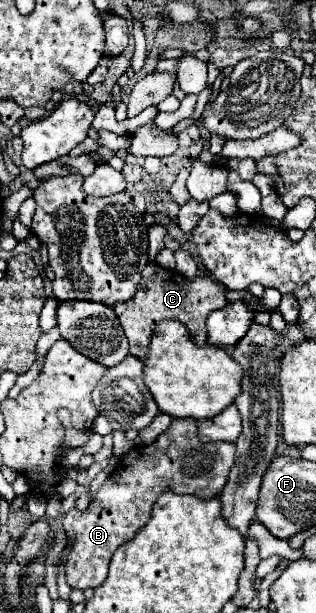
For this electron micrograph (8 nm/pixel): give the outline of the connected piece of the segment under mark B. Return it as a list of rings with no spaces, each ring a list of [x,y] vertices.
[[[174,418],[168,432],[158,436],[150,446],[134,446],[120,458],[116,470],[100,486],[92,504],[82,512],[72,508],[64,516],[62,526],[72,544],[64,570],[66,584],[78,590],[102,586],[112,554],[132,540],[150,520],[152,506],[162,492],[172,490],[176,494],[192,494],[198,498],[218,496],[228,480],[234,452],[236,444],[232,442],[200,442],[192,418]]]

